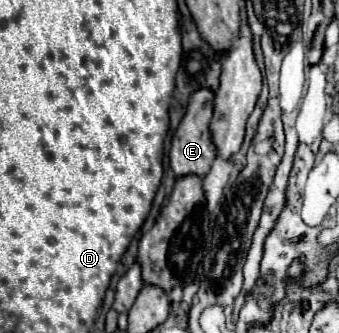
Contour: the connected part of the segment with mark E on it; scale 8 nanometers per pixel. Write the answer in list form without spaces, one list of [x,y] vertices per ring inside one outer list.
[[[207,85],[193,91],[193,95],[189,97],[185,117],[181,119],[177,131],[173,133],[169,159],[171,159],[171,167],[173,167],[177,177],[183,177],[187,173],[197,173],[197,175],[205,177],[213,159],[215,159],[217,149],[215,149],[215,143],[213,143],[211,131],[209,131],[209,123],[211,123],[211,117],[213,117],[213,95],[215,95],[215,91]]]

